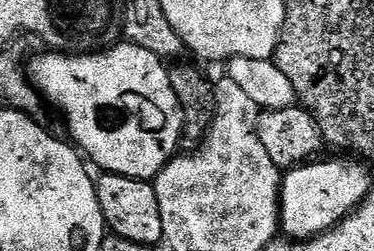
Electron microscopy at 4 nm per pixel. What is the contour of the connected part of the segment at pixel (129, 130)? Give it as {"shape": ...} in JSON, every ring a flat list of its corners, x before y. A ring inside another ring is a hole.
{"shape":[[119,42,105,52,93,54,46,55,50,56,42,56,34,65,29,65,29,79,47,105,55,104,62,111,74,135,73,143,88,160,90,155,89,163,99,164,103,173,115,172,147,182,161,174,179,151,182,139,182,111,172,90,167,65,148,50,129,42]]}

